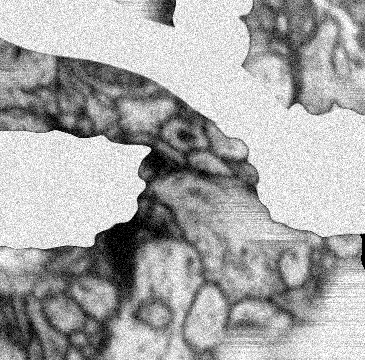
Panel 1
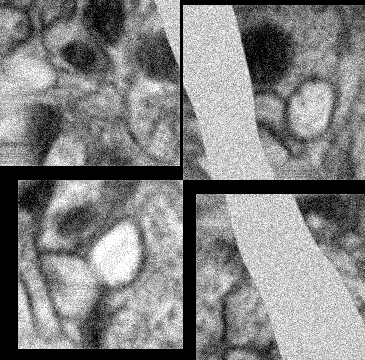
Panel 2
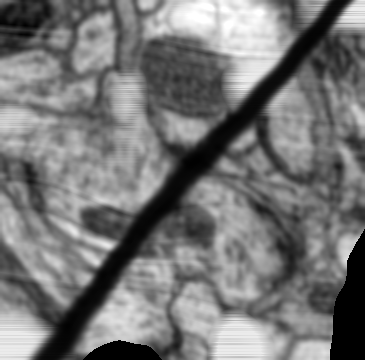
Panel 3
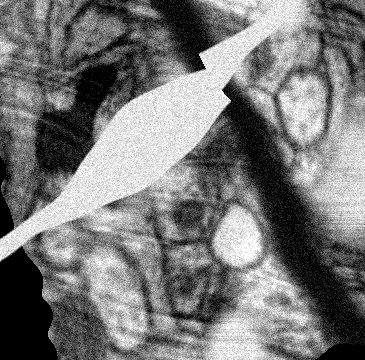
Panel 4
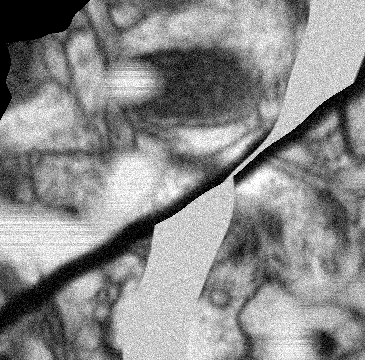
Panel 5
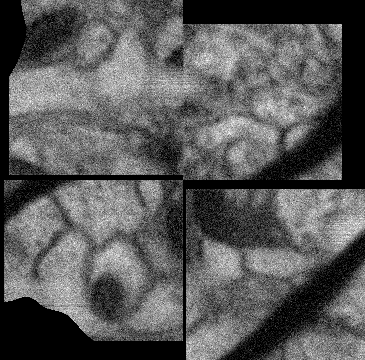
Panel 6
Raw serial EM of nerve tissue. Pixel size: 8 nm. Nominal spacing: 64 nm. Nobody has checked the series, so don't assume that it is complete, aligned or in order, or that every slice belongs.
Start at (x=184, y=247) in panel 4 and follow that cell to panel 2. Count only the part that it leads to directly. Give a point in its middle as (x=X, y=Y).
(x=63, y=268)

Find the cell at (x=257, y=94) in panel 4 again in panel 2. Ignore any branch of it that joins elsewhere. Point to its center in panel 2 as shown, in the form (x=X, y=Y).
(x=264, y=105)

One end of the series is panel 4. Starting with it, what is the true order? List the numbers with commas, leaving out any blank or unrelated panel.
4, 2, 6, 1, 5, 3

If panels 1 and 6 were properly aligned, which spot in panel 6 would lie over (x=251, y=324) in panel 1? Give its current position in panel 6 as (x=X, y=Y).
(x=116, y=281)

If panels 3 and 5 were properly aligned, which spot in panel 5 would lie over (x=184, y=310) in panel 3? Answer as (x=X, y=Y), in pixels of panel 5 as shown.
(x=255, y=312)

